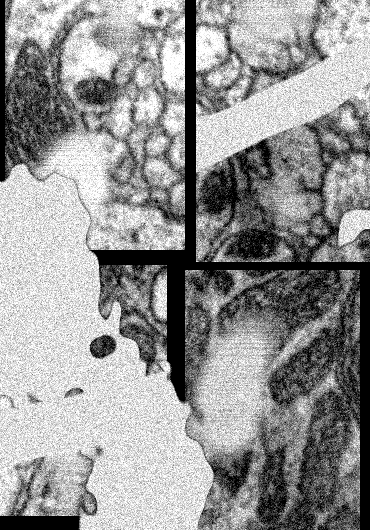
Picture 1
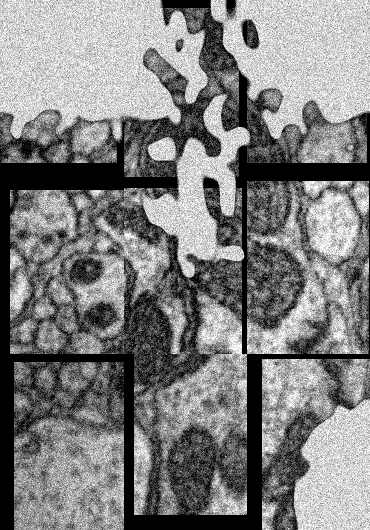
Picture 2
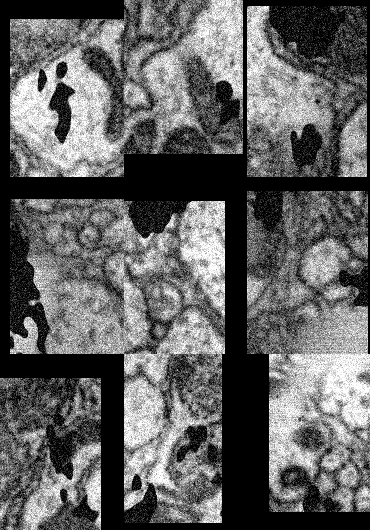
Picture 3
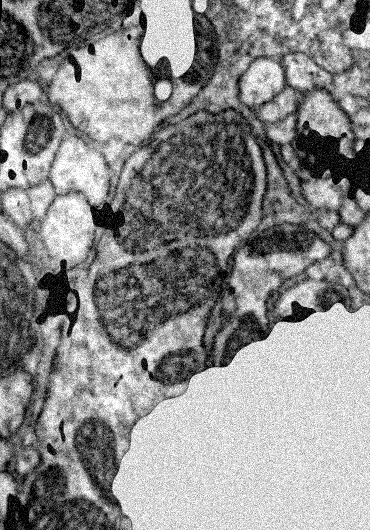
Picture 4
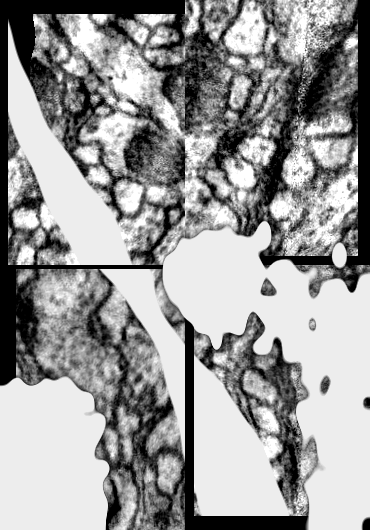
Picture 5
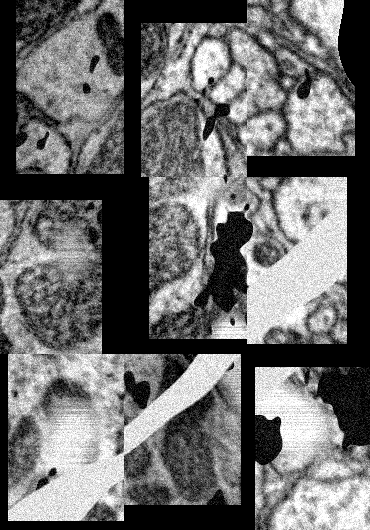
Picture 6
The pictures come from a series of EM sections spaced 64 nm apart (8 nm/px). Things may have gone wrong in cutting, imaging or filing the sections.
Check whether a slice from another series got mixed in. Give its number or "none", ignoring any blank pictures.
5

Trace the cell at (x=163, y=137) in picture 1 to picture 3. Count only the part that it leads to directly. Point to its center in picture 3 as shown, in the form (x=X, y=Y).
(x=102, y=219)

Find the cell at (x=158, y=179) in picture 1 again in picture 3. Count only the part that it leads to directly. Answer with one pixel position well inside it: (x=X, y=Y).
(x=90, y=238)

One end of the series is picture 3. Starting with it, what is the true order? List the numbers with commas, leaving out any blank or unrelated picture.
3, 2, 4, 6, 1

